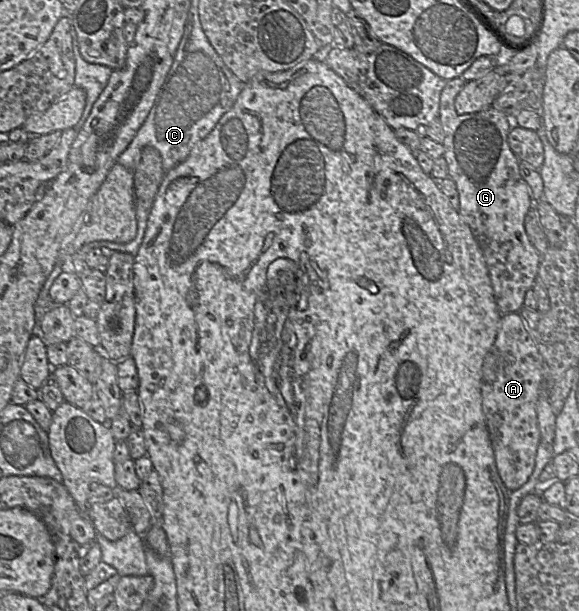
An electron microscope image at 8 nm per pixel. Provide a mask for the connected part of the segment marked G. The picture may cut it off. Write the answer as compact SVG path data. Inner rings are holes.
M456 77L448 80L440 95L439 117L444 132L444 158L448 164L449 177L457 186L460 199L459 214L470 227L475 239L482 249L488 269L496 304L503 314L518 313L524 307L524 299L528 290L536 281L541 255L531 243L524 225L525 216L536 201L531 190L520 173L520 161L508 143L508 133L513 127L520 127L510 117L493 106L477 113L458 114L454 101L463 89L466 81Z

